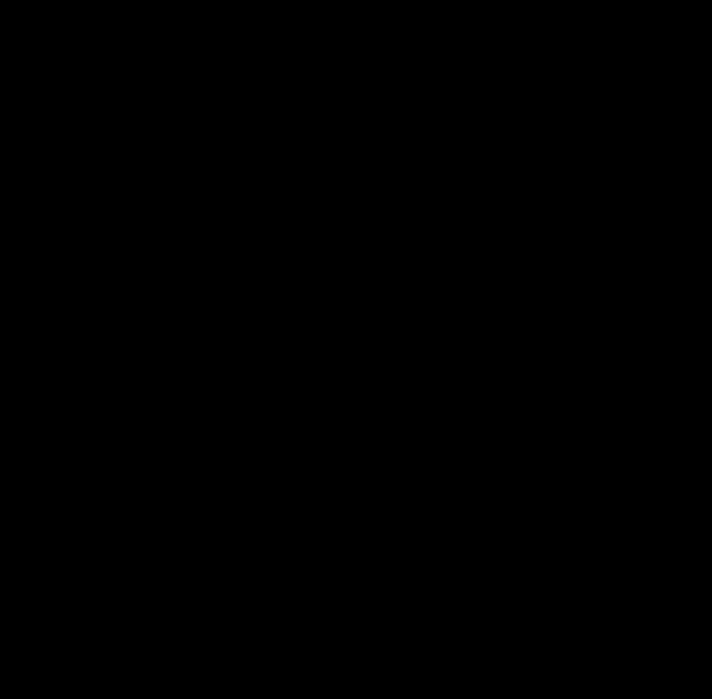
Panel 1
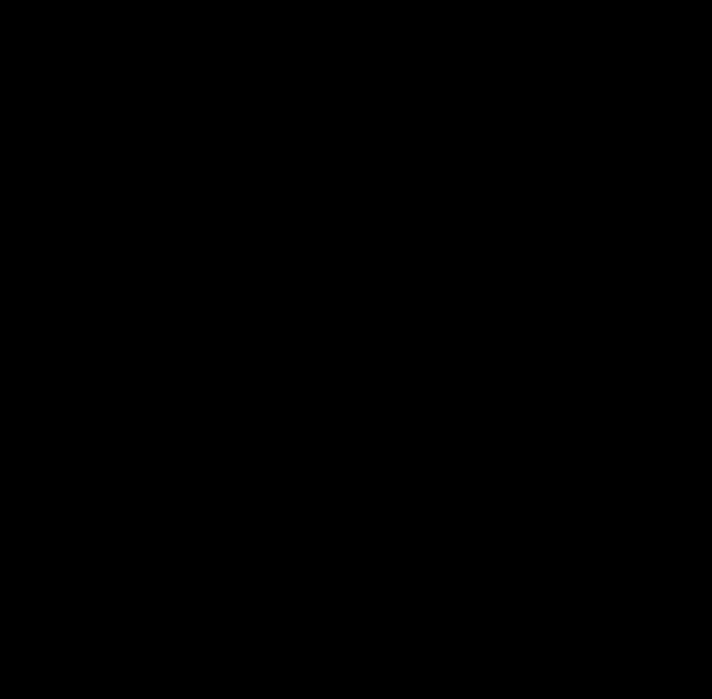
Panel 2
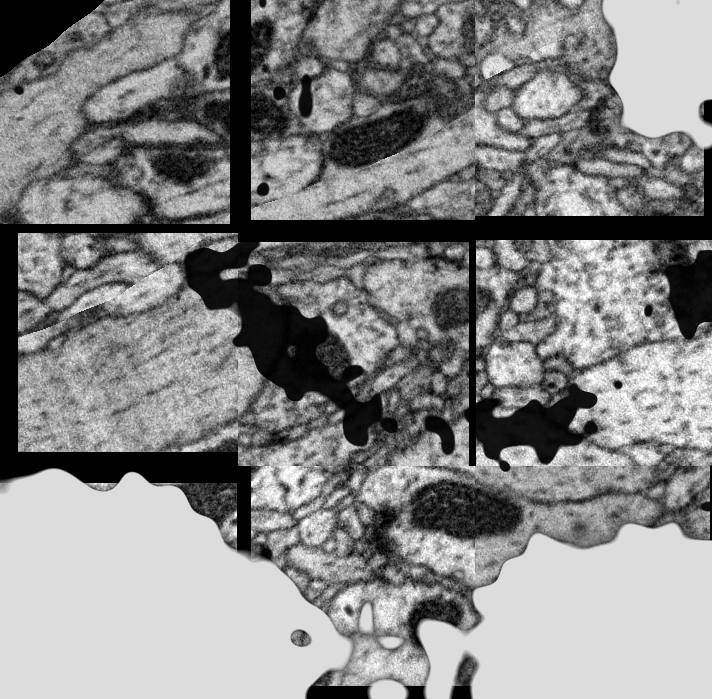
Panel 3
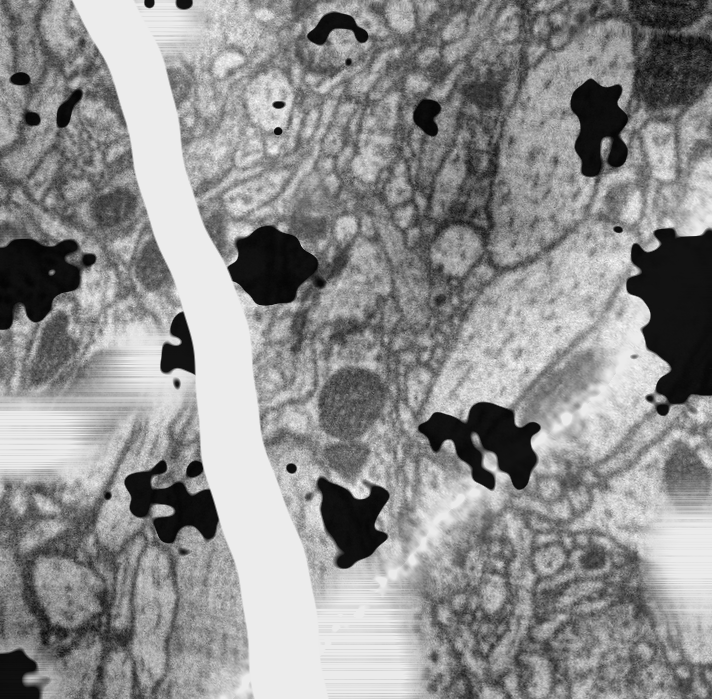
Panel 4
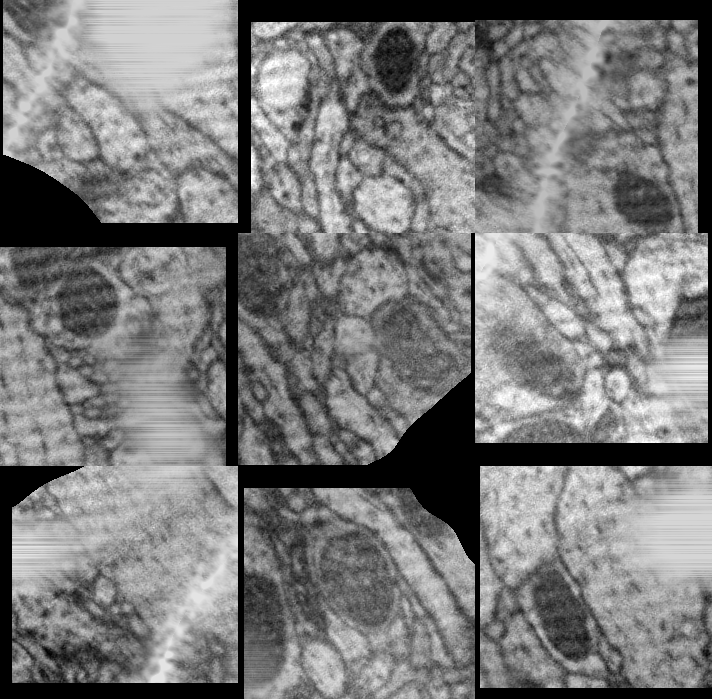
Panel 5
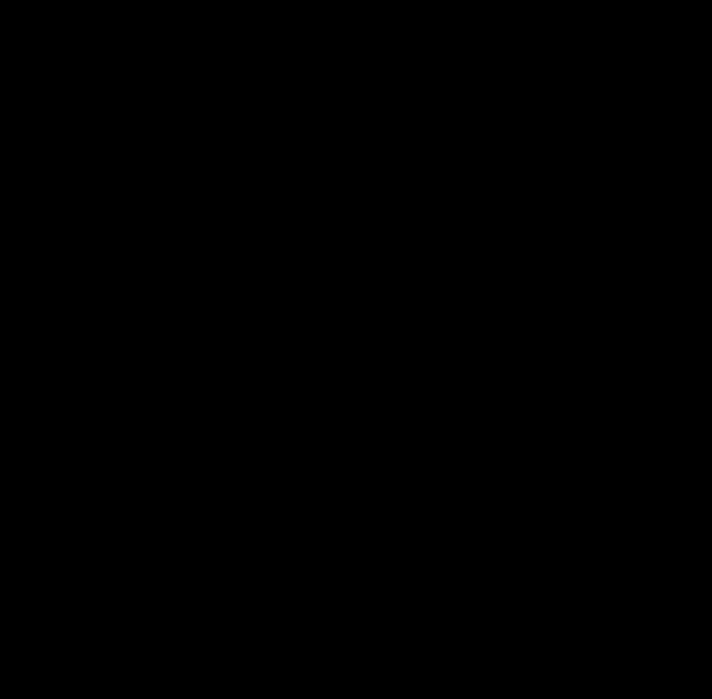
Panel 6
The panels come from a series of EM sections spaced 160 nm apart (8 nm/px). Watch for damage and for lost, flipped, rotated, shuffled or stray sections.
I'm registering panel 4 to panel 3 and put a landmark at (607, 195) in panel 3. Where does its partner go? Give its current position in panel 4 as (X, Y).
(385, 83)

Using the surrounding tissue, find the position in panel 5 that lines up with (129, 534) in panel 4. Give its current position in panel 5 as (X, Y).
(589, 295)

